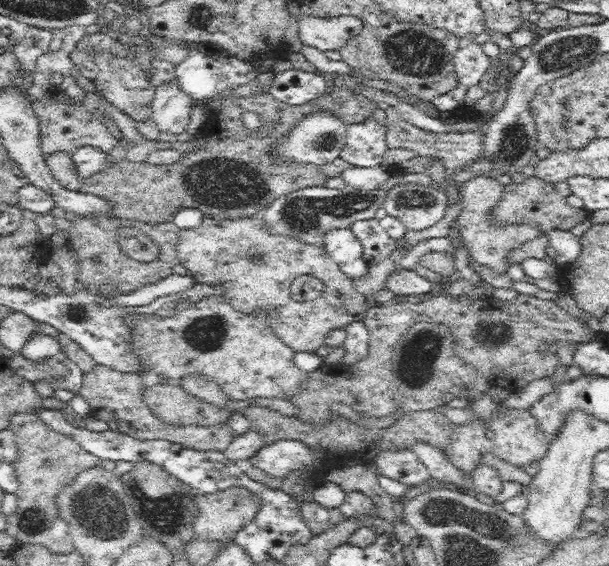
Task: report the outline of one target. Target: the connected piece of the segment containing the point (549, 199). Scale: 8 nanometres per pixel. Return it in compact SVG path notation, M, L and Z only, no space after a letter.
M529 176L521 184L509 184L505 187L503 200L497 204L494 217L501 224L507 222L534 222L543 231L549 228L569 230L583 219L589 217L584 208L571 208L566 198L560 196L554 189L554 183L535 176Z

